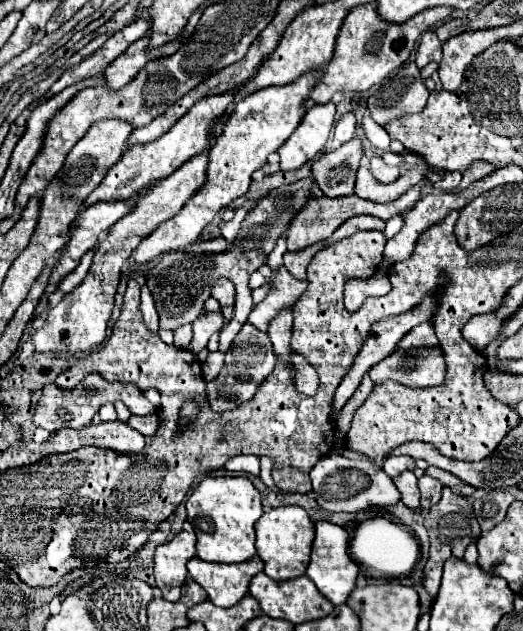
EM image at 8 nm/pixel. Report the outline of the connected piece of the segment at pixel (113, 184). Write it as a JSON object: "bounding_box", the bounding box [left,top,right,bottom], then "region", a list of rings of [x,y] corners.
{"bounding_box":[85,89,237,207],"region":[[[233,89],[229,93],[223,93],[223,95],[201,99],[199,103],[195,103],[187,111],[185,117],[179,119],[177,125],[173,125],[155,143],[135,145],[133,149],[125,151],[121,163],[115,163],[113,171],[109,171],[109,175],[105,175],[105,183],[101,183],[101,187],[97,187],[97,191],[93,191],[93,195],[89,195],[89,199],[85,199],[85,207],[95,203],[95,201],[101,201],[101,199],[125,201],[125,199],[131,199],[135,195],[143,195],[155,181],[169,177],[183,163],[187,163],[191,157],[195,157],[195,155],[203,153],[205,149],[209,149],[211,147],[211,143],[209,143],[209,129],[215,123],[215,119],[225,113],[225,109],[233,101],[235,93],[237,93],[237,89]]]}

